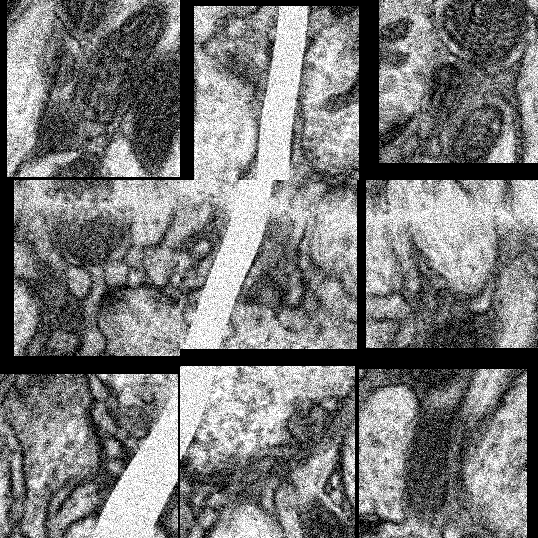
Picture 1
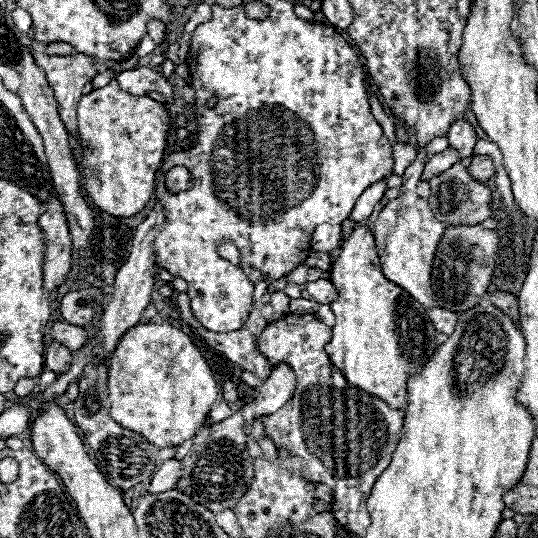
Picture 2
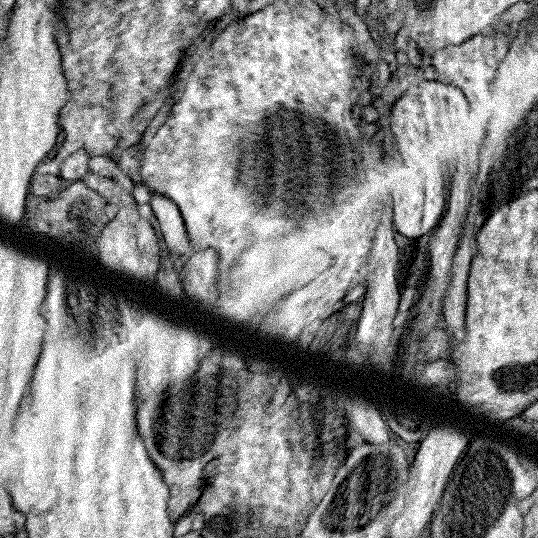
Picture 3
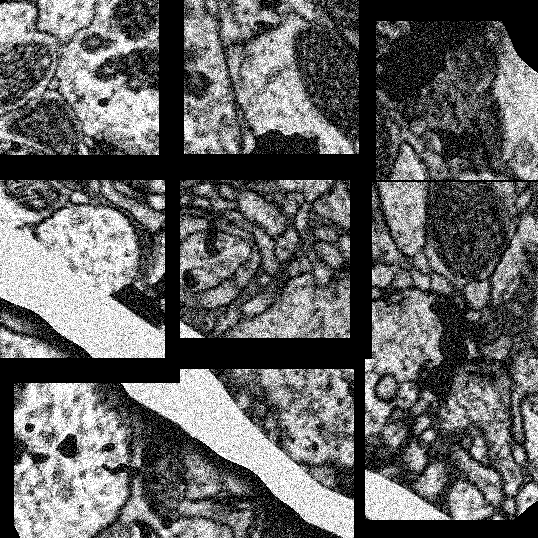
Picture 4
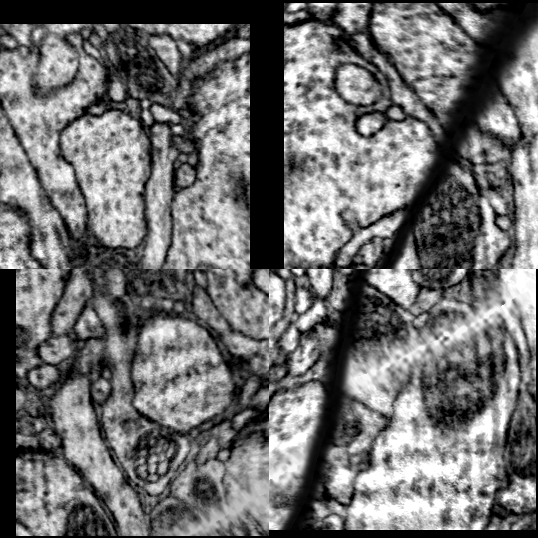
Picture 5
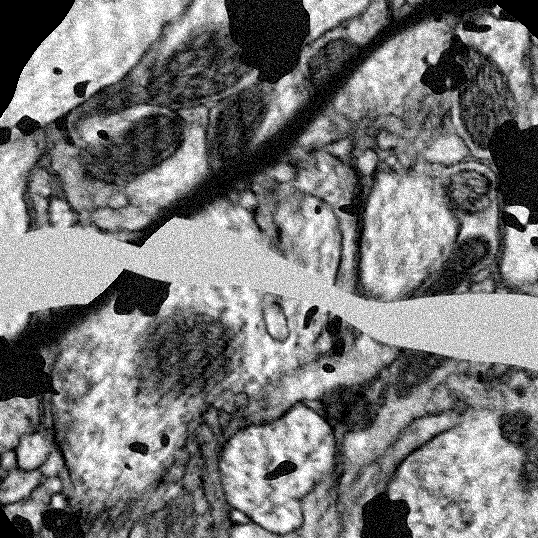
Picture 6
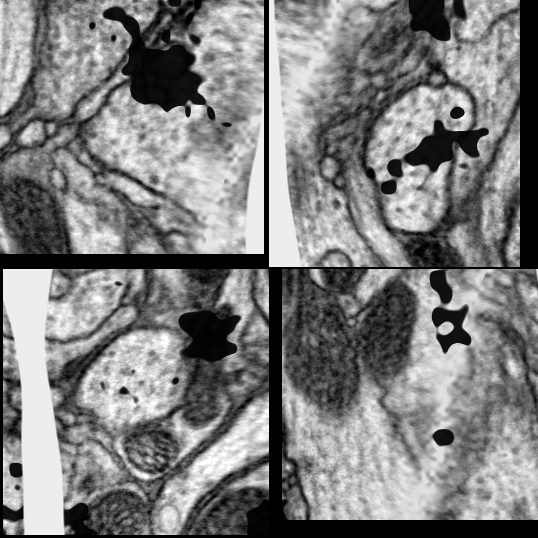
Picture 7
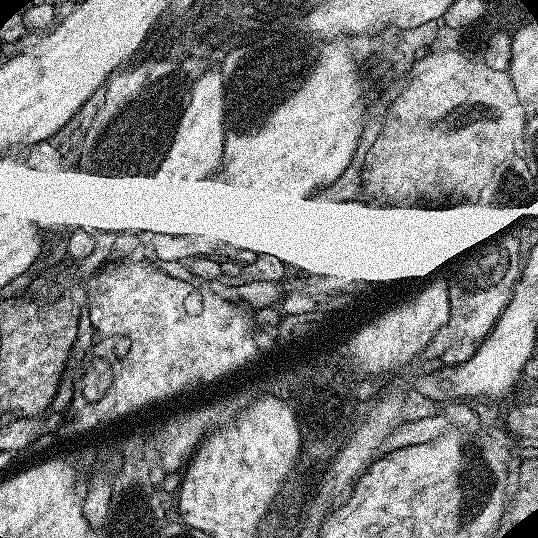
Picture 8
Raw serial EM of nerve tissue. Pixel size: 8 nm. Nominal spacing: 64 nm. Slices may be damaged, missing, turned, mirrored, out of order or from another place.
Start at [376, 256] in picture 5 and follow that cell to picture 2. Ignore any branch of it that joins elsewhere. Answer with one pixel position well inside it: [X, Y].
[326, 239]

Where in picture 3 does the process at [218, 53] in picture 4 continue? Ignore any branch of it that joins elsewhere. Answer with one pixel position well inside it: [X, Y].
[262, 467]

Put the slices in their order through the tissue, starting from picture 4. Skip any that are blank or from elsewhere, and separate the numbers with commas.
4, 1, 8, 5, 7, 6, 3, 2

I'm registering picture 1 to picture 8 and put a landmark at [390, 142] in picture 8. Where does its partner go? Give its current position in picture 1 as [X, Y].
[318, 124]

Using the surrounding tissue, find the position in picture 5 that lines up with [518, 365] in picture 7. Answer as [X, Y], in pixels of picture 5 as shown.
[296, 365]

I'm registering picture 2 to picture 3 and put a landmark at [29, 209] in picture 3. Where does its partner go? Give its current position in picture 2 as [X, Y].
[506, 187]

